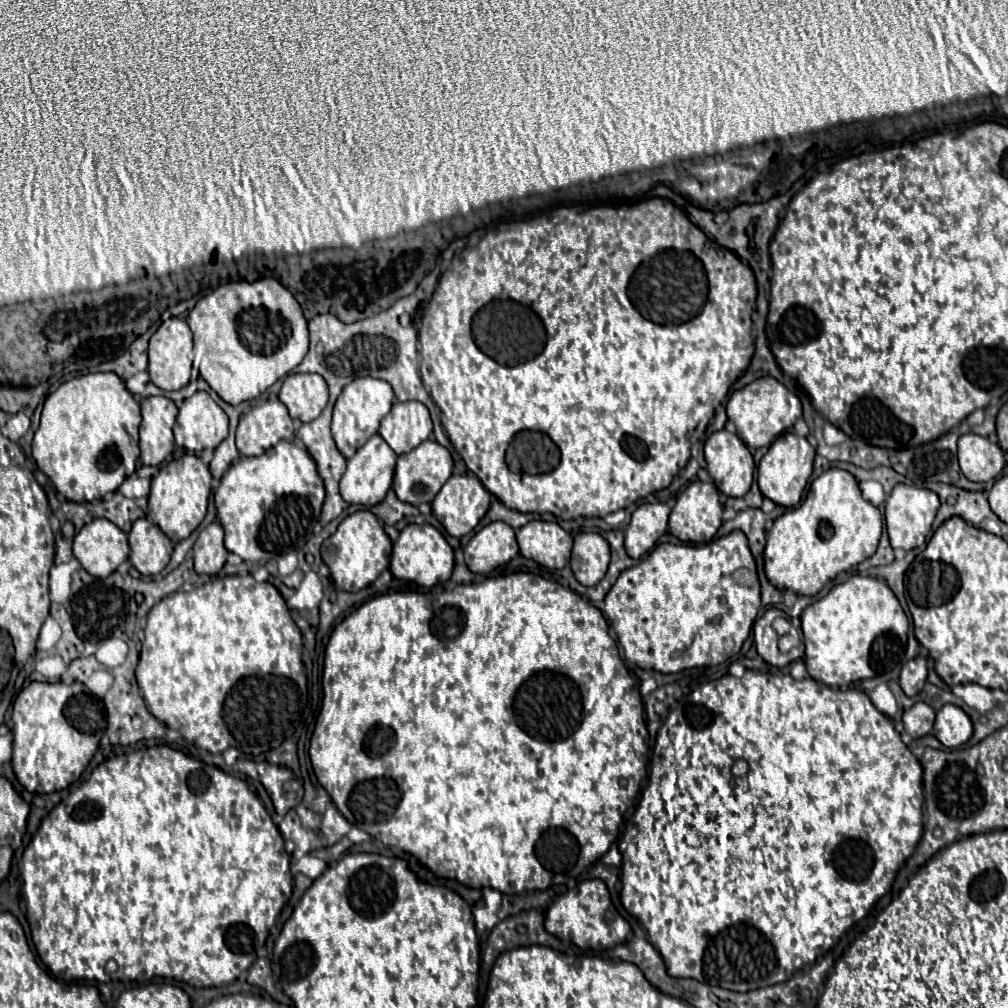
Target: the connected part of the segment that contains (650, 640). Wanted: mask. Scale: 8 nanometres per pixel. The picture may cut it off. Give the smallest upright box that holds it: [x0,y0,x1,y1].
[604,530,762,674]

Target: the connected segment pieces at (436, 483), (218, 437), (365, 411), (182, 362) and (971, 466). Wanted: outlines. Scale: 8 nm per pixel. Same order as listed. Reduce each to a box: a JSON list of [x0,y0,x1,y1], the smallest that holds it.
[[392,440,454,506],[174,392,228,452],[332,376,394,458],[148,318,194,390],[958,434,1006,482]]

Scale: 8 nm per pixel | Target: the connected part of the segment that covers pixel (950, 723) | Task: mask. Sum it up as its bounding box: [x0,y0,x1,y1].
[934,704,972,748]

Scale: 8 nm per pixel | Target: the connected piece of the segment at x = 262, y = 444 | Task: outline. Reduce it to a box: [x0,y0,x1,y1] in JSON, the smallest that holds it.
[236,400,294,456]

